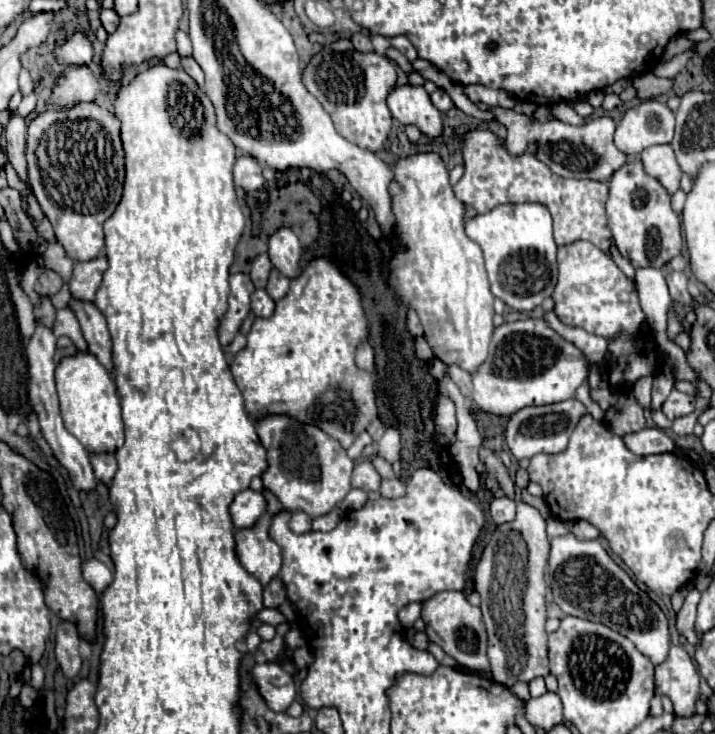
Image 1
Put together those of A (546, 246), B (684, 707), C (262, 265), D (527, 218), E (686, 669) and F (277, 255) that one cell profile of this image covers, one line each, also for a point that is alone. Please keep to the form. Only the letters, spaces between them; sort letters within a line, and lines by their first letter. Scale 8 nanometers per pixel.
A D
B E
C
F

